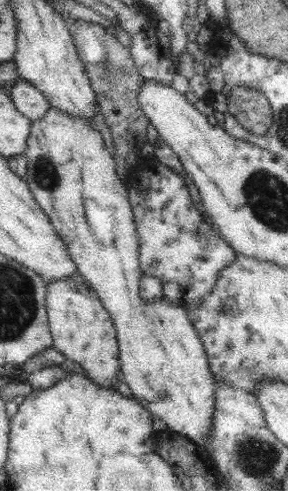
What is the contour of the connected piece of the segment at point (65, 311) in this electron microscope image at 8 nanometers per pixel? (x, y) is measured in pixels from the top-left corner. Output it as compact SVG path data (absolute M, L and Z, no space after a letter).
M80 271L65 281L48 284L48 312L56 338L54 347L65 354L69 362L81 364L89 377L103 388L115 388L123 381L116 323L97 290Z

